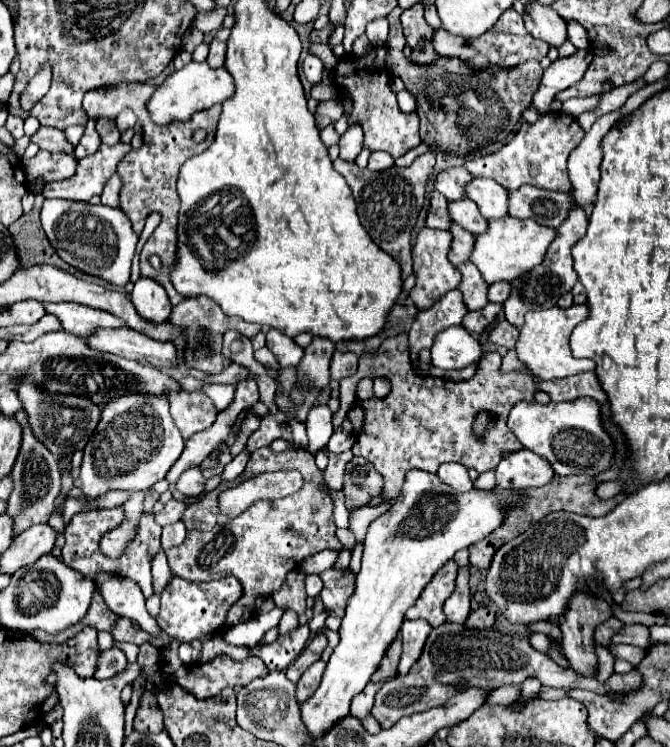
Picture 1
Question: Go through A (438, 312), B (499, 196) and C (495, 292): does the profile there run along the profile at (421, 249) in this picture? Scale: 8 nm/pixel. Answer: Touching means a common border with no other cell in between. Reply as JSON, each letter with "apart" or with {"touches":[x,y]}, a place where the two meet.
{"A":{"touches":[438,299]},"B":"apart","C":"apart"}

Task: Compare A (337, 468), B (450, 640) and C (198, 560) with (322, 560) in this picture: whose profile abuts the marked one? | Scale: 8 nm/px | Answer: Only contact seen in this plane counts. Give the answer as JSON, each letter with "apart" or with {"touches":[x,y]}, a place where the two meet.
{"A":"apart","B":"apart","C":{"touches":[318,552]}}

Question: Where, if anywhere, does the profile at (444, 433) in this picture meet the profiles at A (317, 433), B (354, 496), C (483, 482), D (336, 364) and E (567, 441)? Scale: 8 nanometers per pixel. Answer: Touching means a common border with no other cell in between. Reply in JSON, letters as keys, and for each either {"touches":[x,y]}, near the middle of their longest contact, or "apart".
{"A":{"touches":[332,421]},"B":{"touches":[374,469]},"C":{"touches":[486,470]},"D":{"touches":[354,373]},"E":{"touches":[510,428]}}

